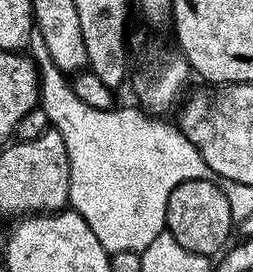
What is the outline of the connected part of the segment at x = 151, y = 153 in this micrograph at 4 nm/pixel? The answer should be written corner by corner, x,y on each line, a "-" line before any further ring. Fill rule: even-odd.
33,30
27,51
40,73
40,99
38,106
46,110
49,125
62,134
69,154
70,192
68,203
71,211
78,213
94,230
94,238
102,242
109,254
113,252
139,252
150,246
166,228
166,206
170,202
170,194
182,182
191,180
217,179
216,172
206,166
206,158
186,138
175,123
167,124
167,119
157,118
139,107
120,108
113,106
110,110
94,110
94,106
86,106
78,94
74,94
69,77
58,66
54,66
54,58
50,58
50,50
46,50
46,42
42,34

